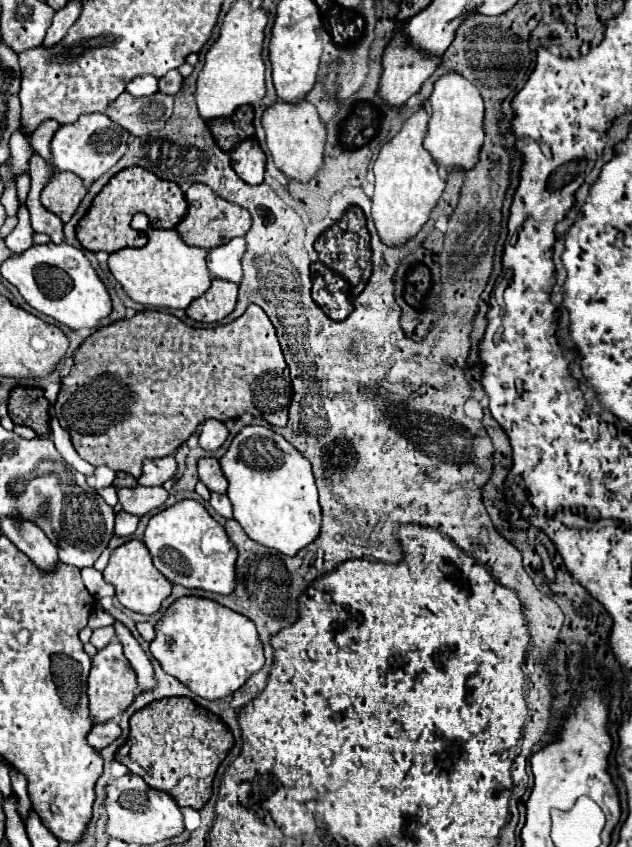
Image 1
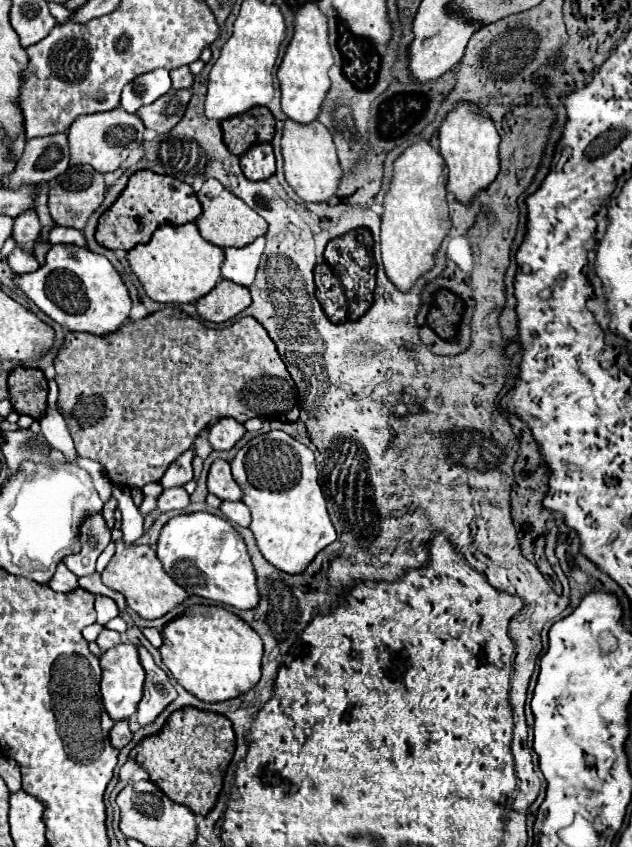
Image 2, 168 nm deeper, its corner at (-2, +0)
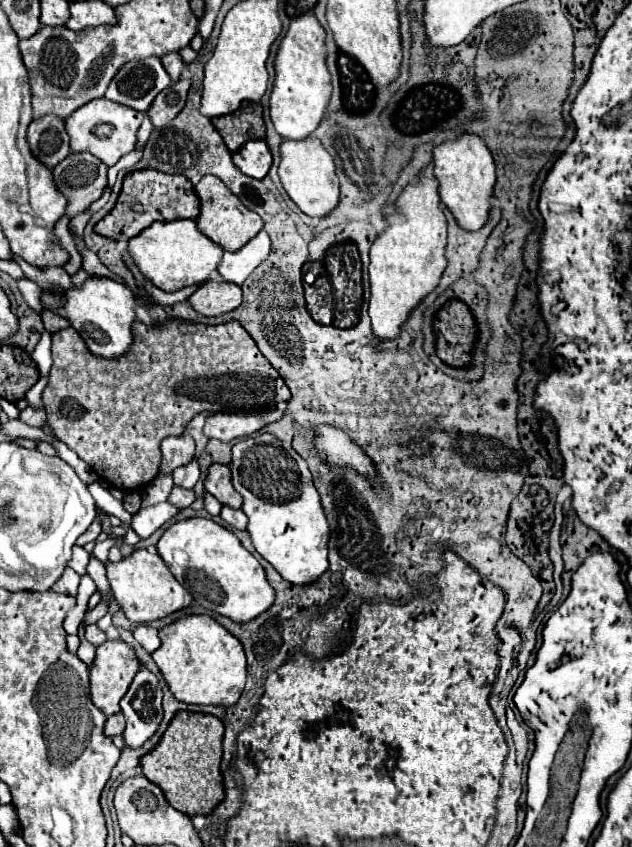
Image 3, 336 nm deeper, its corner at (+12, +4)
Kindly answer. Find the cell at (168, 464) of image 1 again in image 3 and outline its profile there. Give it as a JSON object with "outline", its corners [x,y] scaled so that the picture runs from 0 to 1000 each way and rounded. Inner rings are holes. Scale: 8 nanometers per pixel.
{"outline":[[[291,511],[291,514],[269,514],[256,521],[256,549],[253,549],[253,561],[272,558],[285,549],[297,549],[307,540],[307,518]]]}

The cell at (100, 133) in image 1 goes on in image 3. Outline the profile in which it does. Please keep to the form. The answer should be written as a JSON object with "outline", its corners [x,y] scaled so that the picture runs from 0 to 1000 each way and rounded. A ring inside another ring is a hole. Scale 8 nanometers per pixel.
{"outline":[[[168,115],[149,117],[136,122],[133,126],[127,126],[123,131],[117,131],[117,136],[104,140],[104,155],[111,159],[111,176],[123,181],[139,178],[152,183],[155,188],[161,188],[161,192],[177,197],[180,192],[187,192],[193,183],[206,181],[215,174],[218,169],[215,157],[222,152],[225,140],[228,140],[228,133],[209,131],[209,126],[193,126],[190,122],[171,119]]]}

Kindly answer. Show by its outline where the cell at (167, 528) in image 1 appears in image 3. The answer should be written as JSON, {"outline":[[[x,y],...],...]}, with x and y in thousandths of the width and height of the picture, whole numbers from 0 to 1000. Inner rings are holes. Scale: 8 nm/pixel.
{"outline":[[[304,610],[275,617],[250,639],[250,653],[310,712],[373,736],[396,736],[434,712],[434,693],[424,688],[408,660],[383,646],[370,629],[332,613]]]}

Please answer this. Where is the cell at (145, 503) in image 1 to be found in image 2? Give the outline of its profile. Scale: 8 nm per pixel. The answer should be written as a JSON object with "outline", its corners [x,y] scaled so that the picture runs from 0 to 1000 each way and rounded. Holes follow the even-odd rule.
{"outline":[[[278,575],[278,577],[259,577],[256,580],[256,584],[250,587],[250,591],[247,591],[247,601],[250,603],[272,603],[272,601],[291,601],[297,594],[301,594],[301,589],[297,589],[301,584],[291,580],[291,577],[285,577],[285,575]]]}

